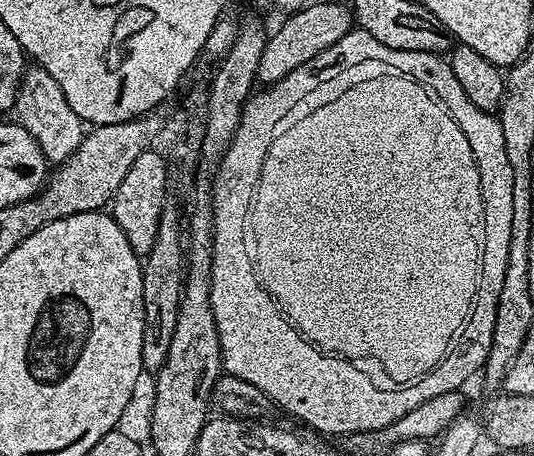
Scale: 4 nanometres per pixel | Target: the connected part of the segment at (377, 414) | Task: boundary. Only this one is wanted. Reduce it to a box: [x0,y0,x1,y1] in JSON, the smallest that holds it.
[209,27,513,439]

